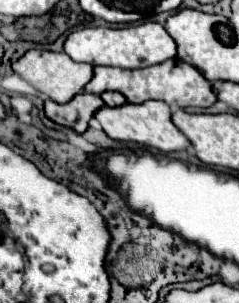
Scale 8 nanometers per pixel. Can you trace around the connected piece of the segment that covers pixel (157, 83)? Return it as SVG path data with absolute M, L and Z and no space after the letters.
M168 59L160 65L144 67L144 69L116 69L116 67L94 67L92 81L84 87L86 93L100 95L104 91L118 91L122 93L128 103L144 103L150 99L158 99L170 105L172 111L186 109L186 107L210 107L216 103L216 95L212 91L212 85L204 75L192 67L190 63L184 63L180 59Z

